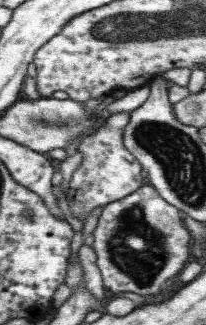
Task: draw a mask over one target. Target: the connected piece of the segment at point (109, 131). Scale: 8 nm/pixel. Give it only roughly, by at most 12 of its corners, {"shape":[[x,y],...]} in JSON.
{"shape":[[130,113],[111,115],[78,144],[66,192],[85,222],[145,184],[124,147]]}

